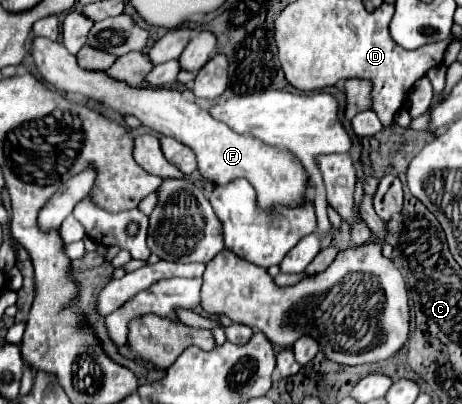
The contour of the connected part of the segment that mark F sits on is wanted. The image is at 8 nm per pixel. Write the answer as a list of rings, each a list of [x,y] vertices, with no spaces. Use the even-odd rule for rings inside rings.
[[[33,38],[31,40],[31,60],[39,74],[59,92],[77,94],[87,100],[95,100],[105,104],[107,108],[125,114],[137,116],[145,126],[157,130],[163,136],[171,136],[181,144],[189,146],[197,156],[197,170],[203,180],[223,186],[237,178],[249,180],[257,192],[257,206],[261,210],[271,210],[275,206],[295,206],[299,208],[305,204],[309,194],[309,174],[303,168],[301,160],[293,156],[293,152],[277,146],[263,144],[255,136],[239,134],[231,130],[227,124],[211,118],[211,114],[195,102],[189,102],[181,96],[179,90],[173,88],[129,88],[119,80],[111,80],[105,72],[91,72],[83,70],[77,64],[73,54],[67,54],[63,44],[47,40],[47,38]]]

